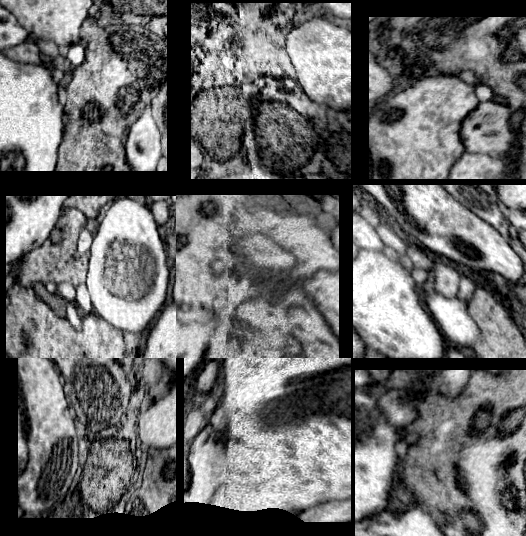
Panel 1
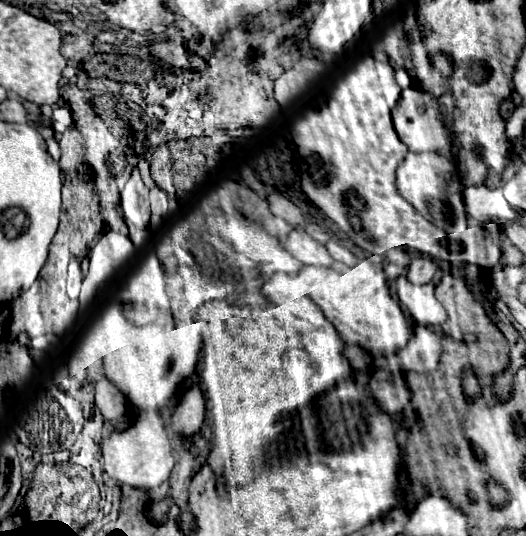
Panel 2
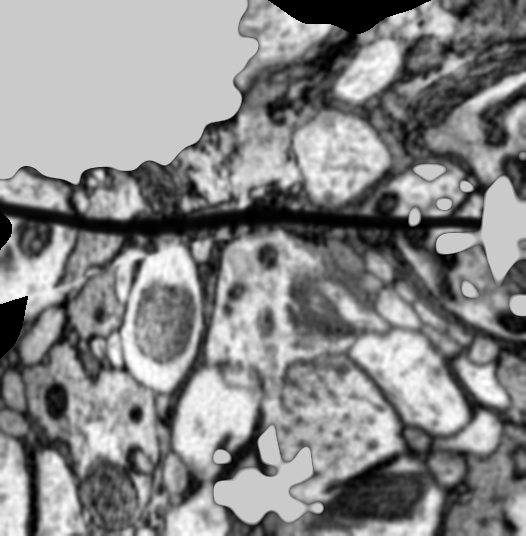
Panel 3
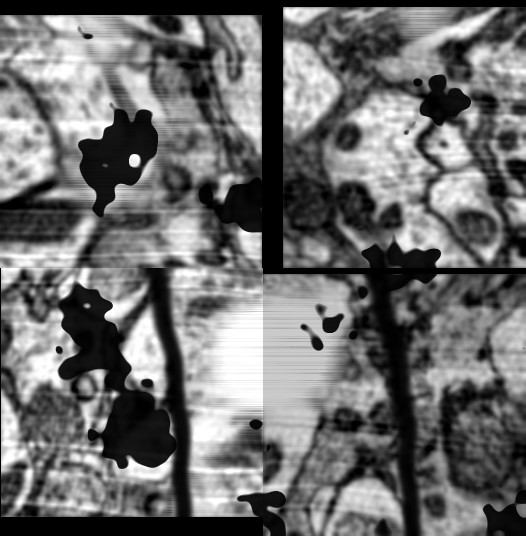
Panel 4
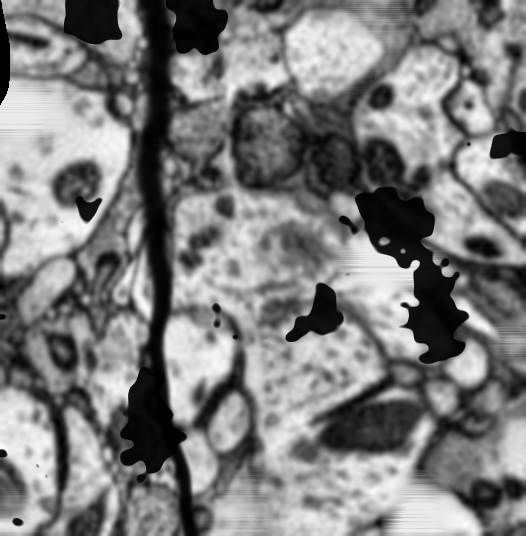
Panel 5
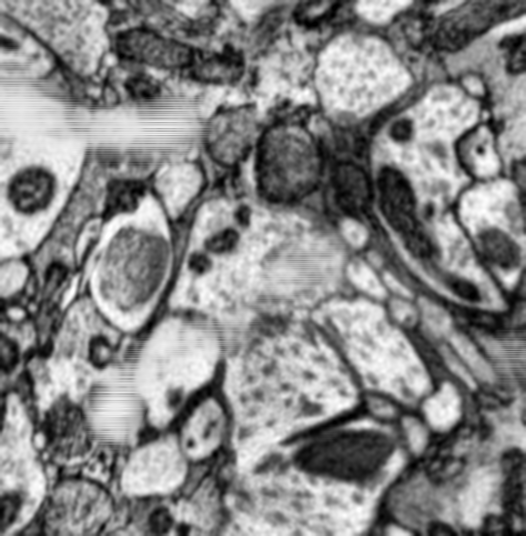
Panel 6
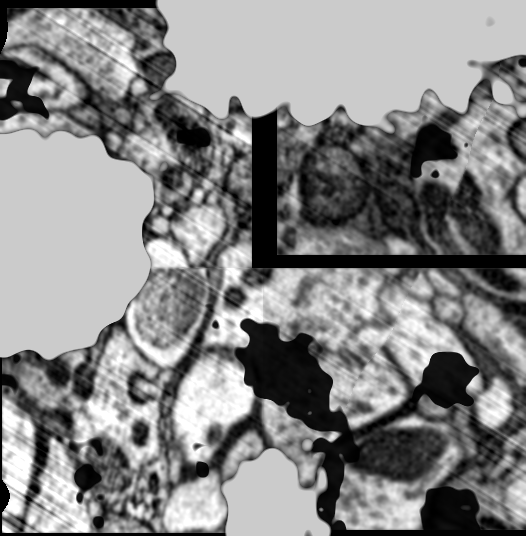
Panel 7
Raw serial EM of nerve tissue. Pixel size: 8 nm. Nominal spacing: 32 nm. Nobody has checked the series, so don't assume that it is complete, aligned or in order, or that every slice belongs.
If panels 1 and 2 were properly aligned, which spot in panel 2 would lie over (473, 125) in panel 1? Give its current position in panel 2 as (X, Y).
(406, 118)

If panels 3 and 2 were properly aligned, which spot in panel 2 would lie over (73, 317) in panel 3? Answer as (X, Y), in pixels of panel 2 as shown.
(22, 314)

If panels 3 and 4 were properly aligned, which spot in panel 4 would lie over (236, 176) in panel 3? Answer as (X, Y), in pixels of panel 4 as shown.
(428, 374)

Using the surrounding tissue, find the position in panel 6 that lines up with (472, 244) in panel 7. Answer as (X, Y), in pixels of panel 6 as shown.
(413, 255)

